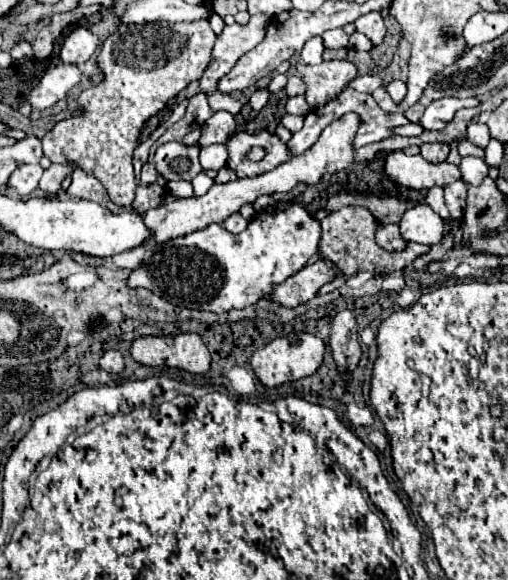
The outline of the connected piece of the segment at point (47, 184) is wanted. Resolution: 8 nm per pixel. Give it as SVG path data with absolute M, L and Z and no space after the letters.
M51 165L39 181L39 191L43 195L51 195L51 197L59 195L61 193L61 181L67 175L71 175L71 171L73 171L73 167L67 167L67 165Z

